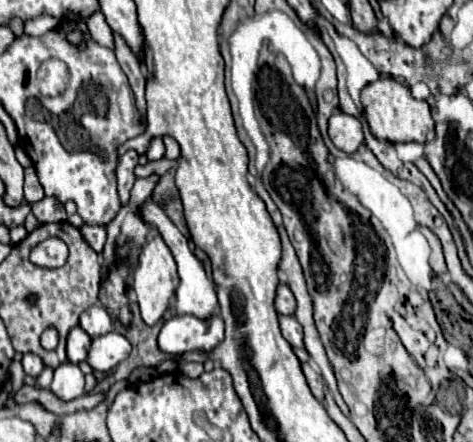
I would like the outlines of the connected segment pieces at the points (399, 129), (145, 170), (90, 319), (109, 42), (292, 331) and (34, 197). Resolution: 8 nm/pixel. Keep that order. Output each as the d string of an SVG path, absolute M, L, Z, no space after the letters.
M379 78L361 90L361 102L367 124L375 138L389 142L427 142L429 134L435 132L431 108L425 100L415 100L411 90L393 78Z
M161 158L160 160L155 160L155 162L149 162L145 166L137 166L135 168L135 174L139 178L143 176L151 176L151 174L165 174L169 168L173 168L177 164L177 160L167 160L167 158Z
M91 306L81 314L81 328L91 336L91 338L99 338L107 332L111 332L113 328L113 318L107 312L107 308L103 306Z
M95 12L89 20L87 20L87 28L89 28L89 34L91 38L101 44L101 46L107 46L107 48L113 48L113 30L109 28L109 24L105 22L103 14L101 12Z
M279 316L279 326L291 346L303 348L303 326L299 326L295 316Z
M31 166L25 168L25 188L23 188L23 194L25 194L27 202L37 202L37 200L41 200L45 196L43 194L43 186L37 180L37 172Z

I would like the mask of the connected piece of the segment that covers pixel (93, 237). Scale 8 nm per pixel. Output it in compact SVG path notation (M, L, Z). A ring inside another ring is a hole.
M83 224L83 226L81 226L81 234L83 234L83 238L89 242L89 246L91 246L97 254L103 252L105 238L107 238L103 226L87 226L87 224Z

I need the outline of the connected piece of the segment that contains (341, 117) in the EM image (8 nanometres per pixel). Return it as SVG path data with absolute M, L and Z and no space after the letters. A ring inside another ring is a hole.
M337 110L329 118L329 136L331 136L333 144L347 154L355 154L355 150L359 150L363 146L361 122L355 116L349 116L341 110Z

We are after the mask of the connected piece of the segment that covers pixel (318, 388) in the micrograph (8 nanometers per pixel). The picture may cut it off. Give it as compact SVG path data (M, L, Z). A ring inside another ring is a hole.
M303 364L303 374L307 378L307 384L313 392L313 396L319 400L319 402L325 402L325 380L319 372L315 372L315 368L311 364Z

